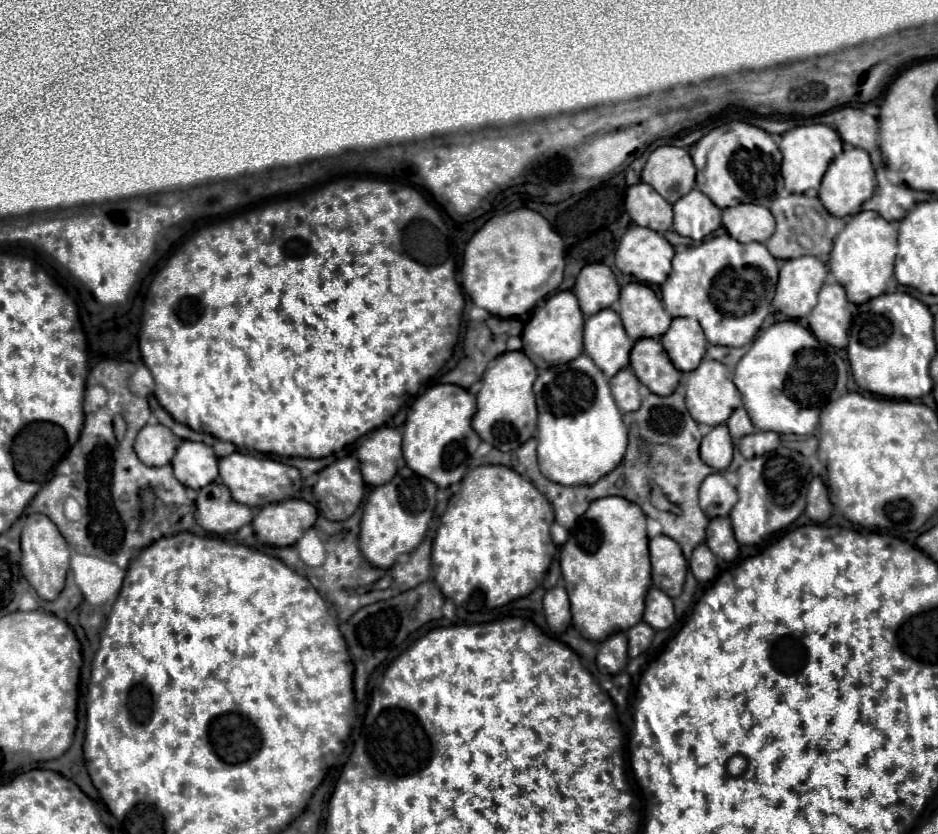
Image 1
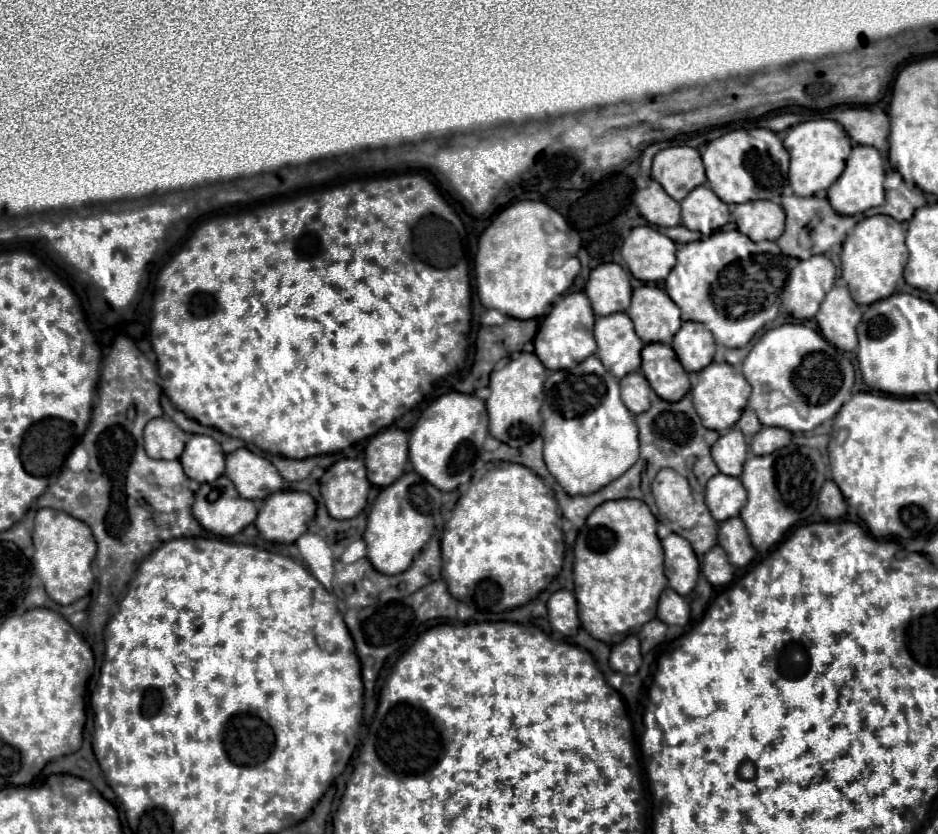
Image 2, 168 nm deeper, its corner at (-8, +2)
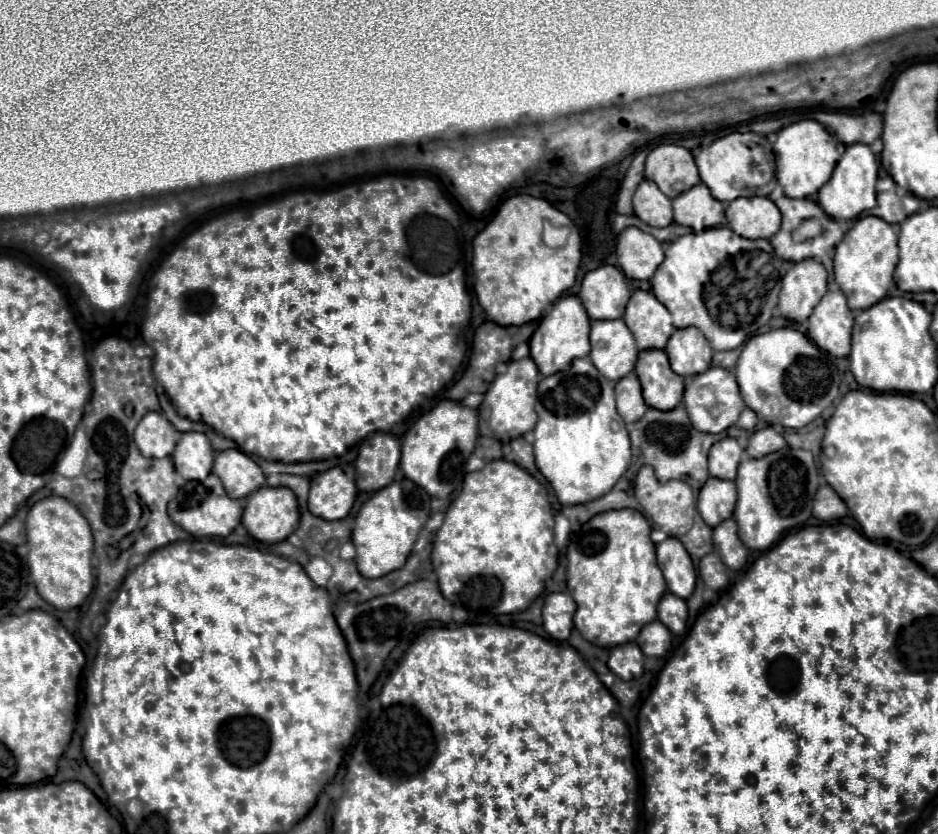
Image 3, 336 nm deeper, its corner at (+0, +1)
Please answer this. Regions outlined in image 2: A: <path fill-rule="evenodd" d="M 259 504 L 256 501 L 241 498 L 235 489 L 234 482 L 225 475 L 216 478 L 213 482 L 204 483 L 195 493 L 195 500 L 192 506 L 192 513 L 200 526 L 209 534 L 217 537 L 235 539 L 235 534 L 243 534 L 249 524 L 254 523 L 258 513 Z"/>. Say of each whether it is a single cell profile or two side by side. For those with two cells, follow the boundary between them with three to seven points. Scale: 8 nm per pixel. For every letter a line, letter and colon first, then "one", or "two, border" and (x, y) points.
A: one

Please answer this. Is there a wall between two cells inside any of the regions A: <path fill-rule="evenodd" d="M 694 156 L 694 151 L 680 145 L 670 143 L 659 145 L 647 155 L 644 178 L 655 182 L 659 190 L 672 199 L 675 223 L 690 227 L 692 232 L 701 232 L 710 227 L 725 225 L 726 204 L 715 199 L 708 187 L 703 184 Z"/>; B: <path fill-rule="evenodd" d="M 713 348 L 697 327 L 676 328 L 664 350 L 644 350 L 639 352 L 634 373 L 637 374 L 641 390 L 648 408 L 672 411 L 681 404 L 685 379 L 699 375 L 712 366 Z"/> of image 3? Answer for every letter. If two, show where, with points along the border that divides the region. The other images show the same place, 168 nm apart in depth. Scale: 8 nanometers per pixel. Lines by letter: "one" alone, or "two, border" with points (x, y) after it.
A: two, border (701, 182), (681, 192), (672, 200)
B: two, border (664, 349), (670, 368), (685, 378)

